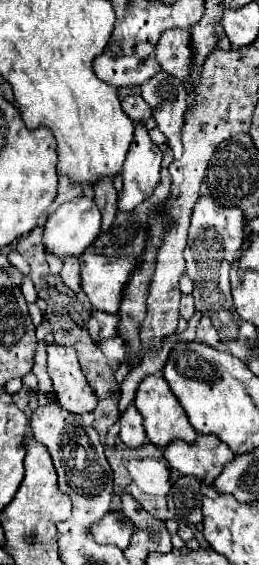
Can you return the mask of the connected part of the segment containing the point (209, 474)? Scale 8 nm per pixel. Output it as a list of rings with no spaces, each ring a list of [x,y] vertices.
[[[199,435],[191,445],[185,441],[173,441],[167,445],[165,459],[181,475],[191,475],[201,483],[211,485],[233,459],[233,451],[215,435]]]

